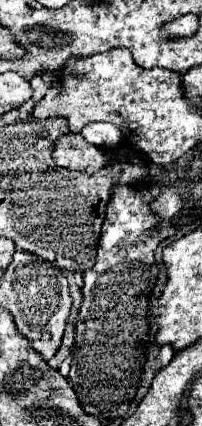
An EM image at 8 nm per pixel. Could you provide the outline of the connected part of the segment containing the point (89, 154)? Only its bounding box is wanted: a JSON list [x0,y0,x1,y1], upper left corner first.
[53,134,109,172]

